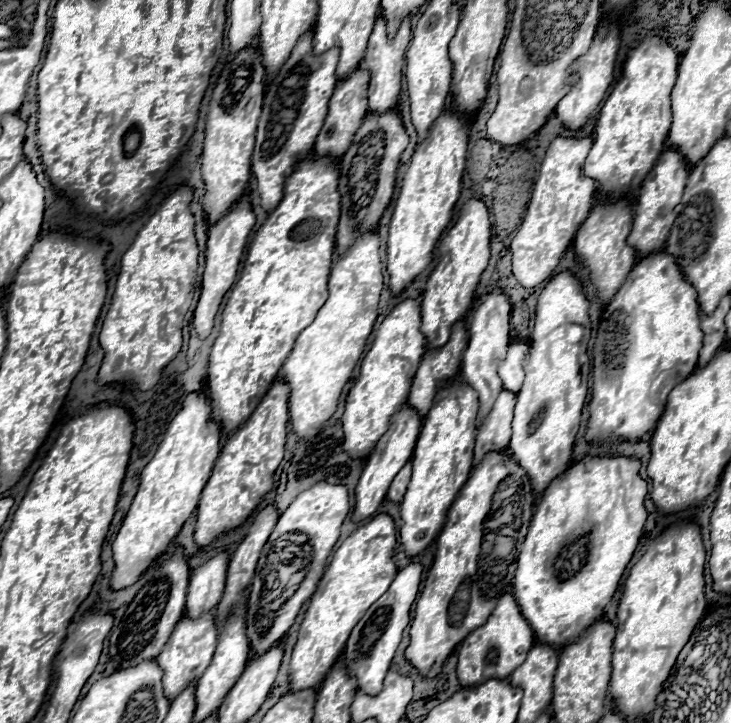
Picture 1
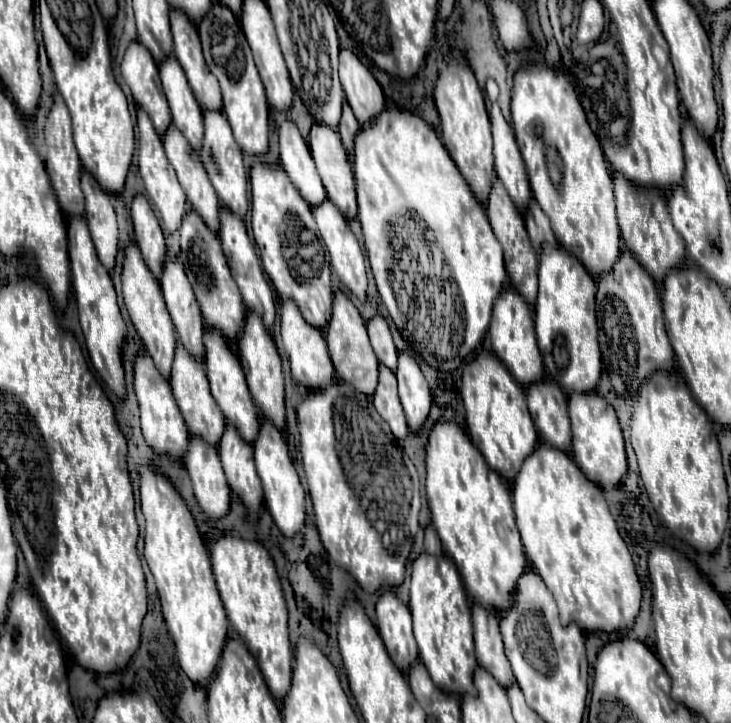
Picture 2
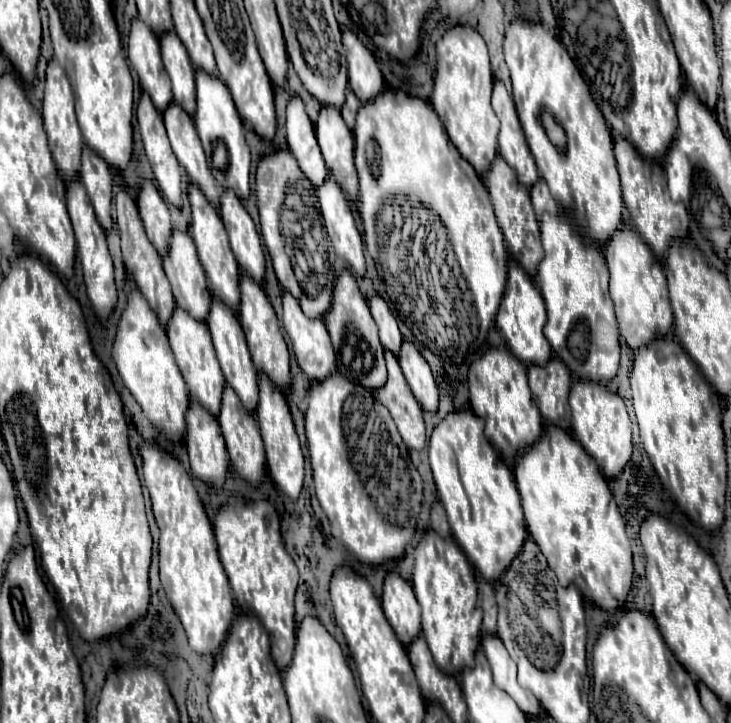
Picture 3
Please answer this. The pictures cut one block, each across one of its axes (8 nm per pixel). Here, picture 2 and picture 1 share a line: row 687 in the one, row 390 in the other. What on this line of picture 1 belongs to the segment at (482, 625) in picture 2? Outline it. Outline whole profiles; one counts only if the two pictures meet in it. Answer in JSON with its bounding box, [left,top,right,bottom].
[474,390,516,464]

